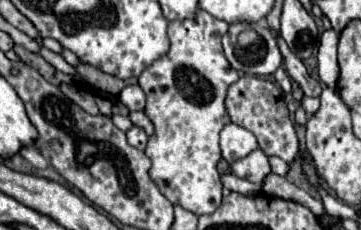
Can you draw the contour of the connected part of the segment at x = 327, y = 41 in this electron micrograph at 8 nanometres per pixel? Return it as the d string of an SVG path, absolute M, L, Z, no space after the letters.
M326 30L322 34L322 42L320 42L320 48L318 48L318 74L320 74L320 80L328 88L334 88L336 80L340 76L336 46L338 46L338 32Z

